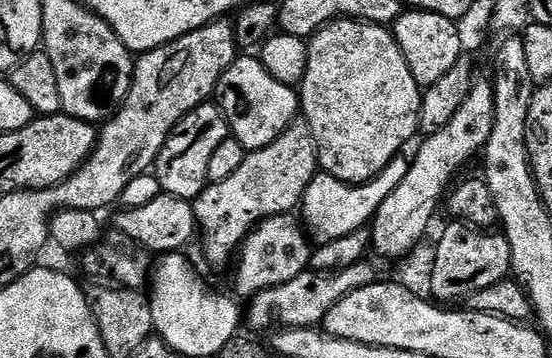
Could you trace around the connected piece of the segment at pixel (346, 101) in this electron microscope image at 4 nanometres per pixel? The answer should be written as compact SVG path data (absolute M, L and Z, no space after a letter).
M337 19L308 40L307 73L299 88L299 111L309 123L317 146L317 162L324 174L344 183L366 183L377 176L419 131L423 88L411 77L411 69L389 27Z

